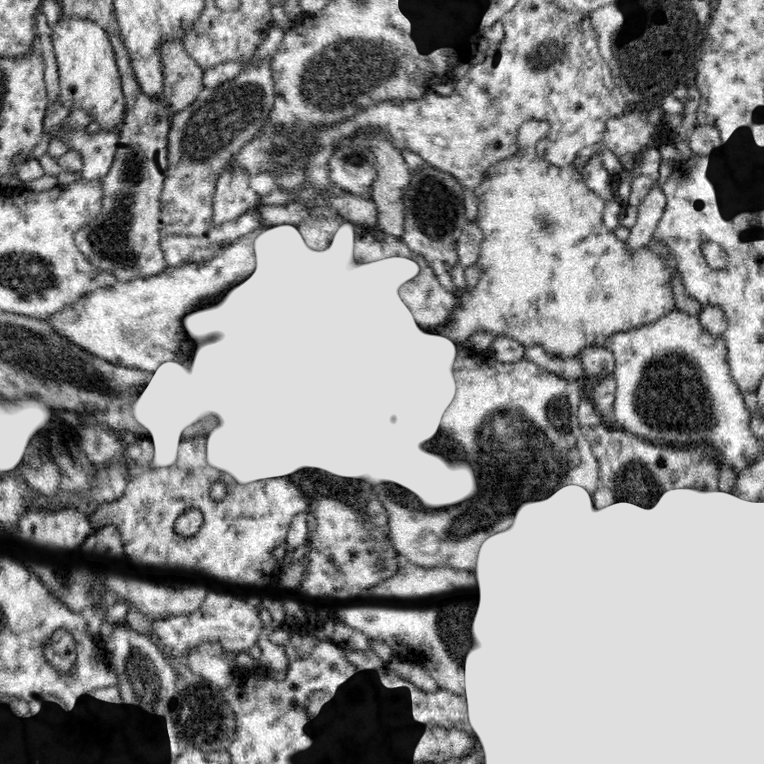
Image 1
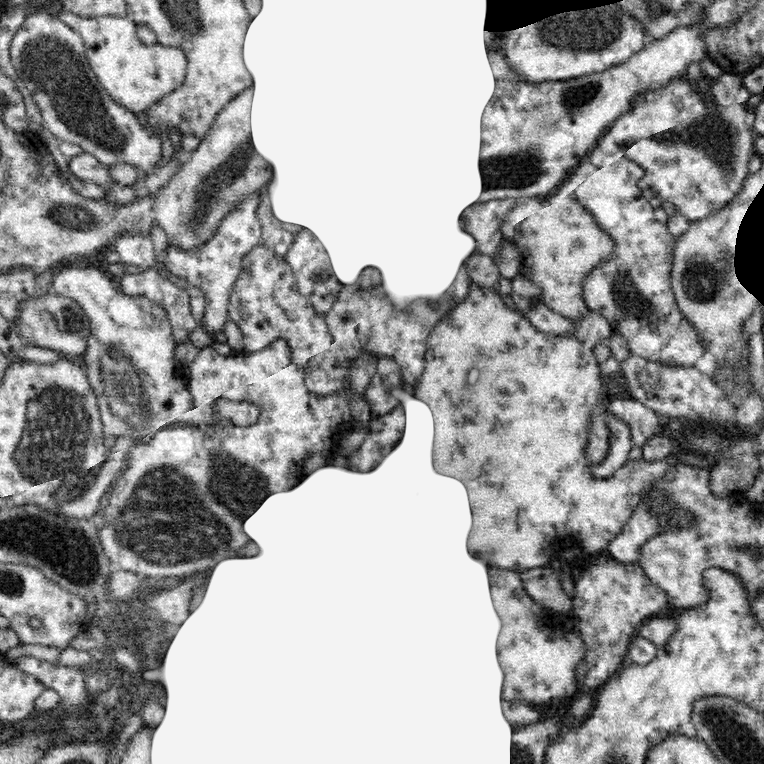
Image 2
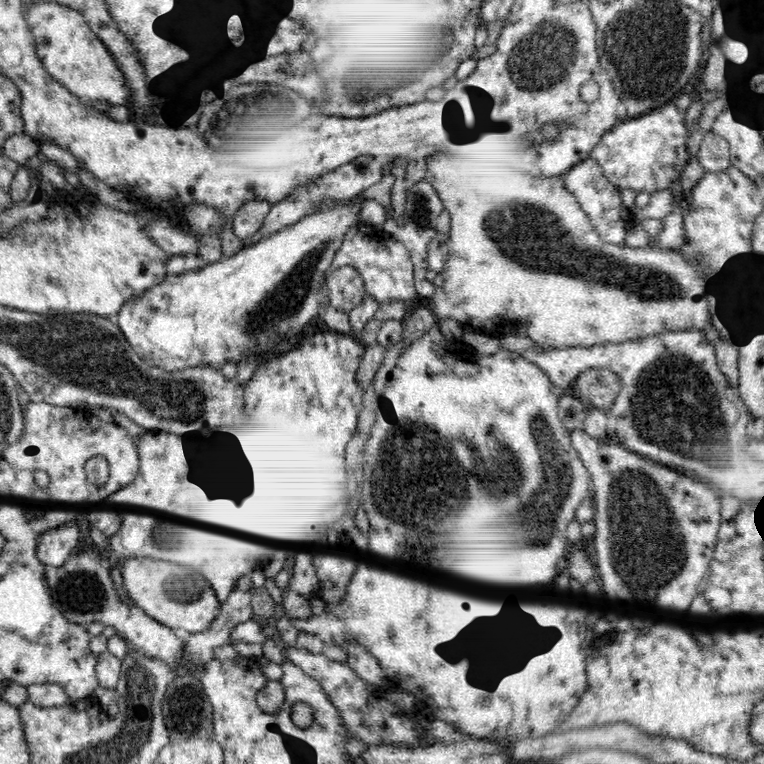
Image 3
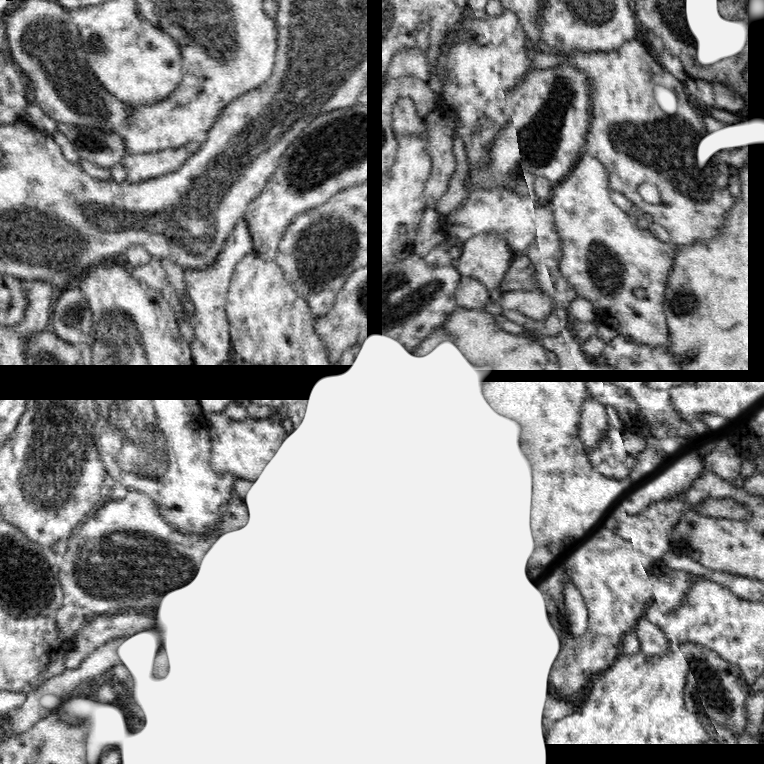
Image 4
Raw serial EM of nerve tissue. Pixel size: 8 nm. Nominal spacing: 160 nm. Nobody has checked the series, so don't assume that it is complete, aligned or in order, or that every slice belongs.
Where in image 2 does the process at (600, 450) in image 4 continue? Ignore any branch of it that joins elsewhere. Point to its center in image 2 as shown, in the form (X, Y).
(621, 446)

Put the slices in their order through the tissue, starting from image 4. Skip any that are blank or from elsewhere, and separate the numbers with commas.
4, 2, 3, 1

